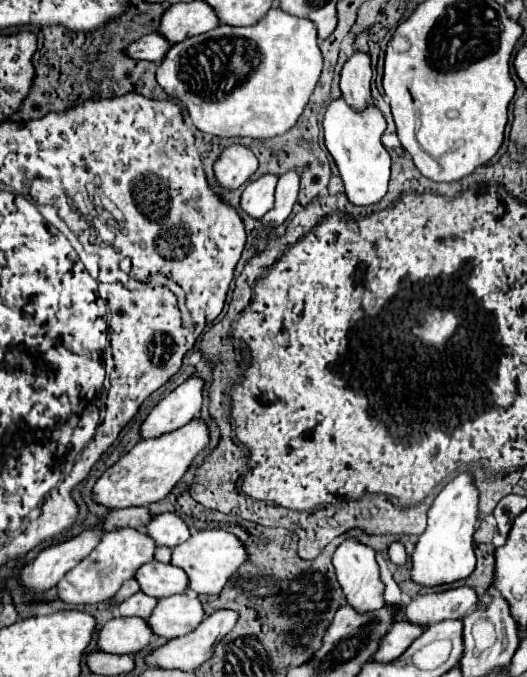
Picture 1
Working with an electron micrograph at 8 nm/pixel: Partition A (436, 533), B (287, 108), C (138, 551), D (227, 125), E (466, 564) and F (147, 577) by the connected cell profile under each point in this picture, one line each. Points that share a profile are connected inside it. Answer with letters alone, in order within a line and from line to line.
A E
B D
C
F

